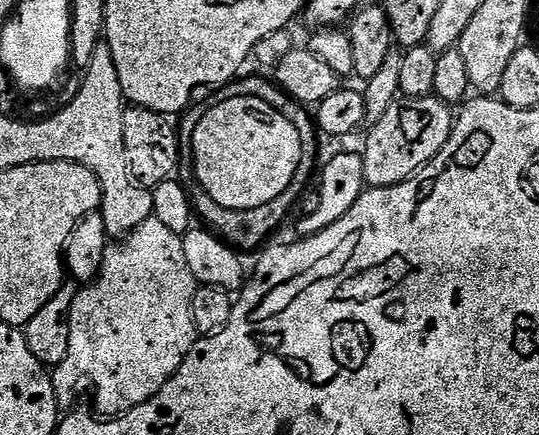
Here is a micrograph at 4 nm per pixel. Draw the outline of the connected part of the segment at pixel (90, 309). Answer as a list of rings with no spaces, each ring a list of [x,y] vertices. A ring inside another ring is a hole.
[[[154,215],[118,243],[108,244],[98,277],[90,284],[84,284],[73,299],[69,315],[68,354],[51,373],[55,397],[60,406],[71,407],[67,405],[74,403],[75,388],[82,383],[83,377],[95,388],[94,408],[107,419],[125,414],[153,399],[153,395],[169,383],[181,363],[185,363],[185,355],[189,355],[195,346],[197,334],[193,323],[193,295],[196,288],[195,276],[193,271],[189,271],[189,262],[185,260],[182,236],[169,231],[169,227],[165,227],[165,223]]]

